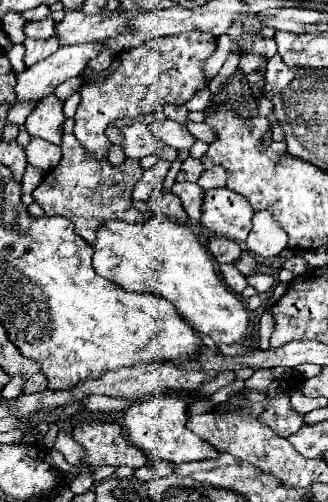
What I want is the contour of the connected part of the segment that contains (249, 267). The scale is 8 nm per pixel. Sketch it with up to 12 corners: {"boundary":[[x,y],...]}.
{"boundary":[[247,252],[235,262],[243,276],[257,274],[255,258]]}

